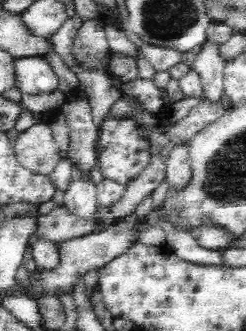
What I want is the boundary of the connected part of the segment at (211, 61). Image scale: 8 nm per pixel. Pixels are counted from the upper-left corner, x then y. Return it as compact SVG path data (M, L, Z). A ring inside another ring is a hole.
M204 42L199 53L195 55L195 60L190 63L193 70L201 77L203 99L212 104L220 104L220 97L224 93L225 61L222 60L218 47L218 44Z

